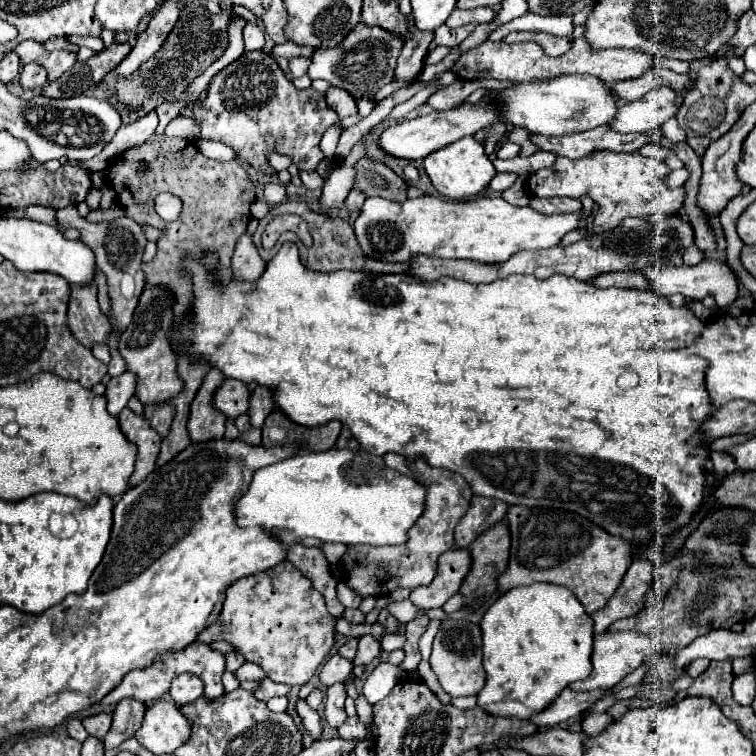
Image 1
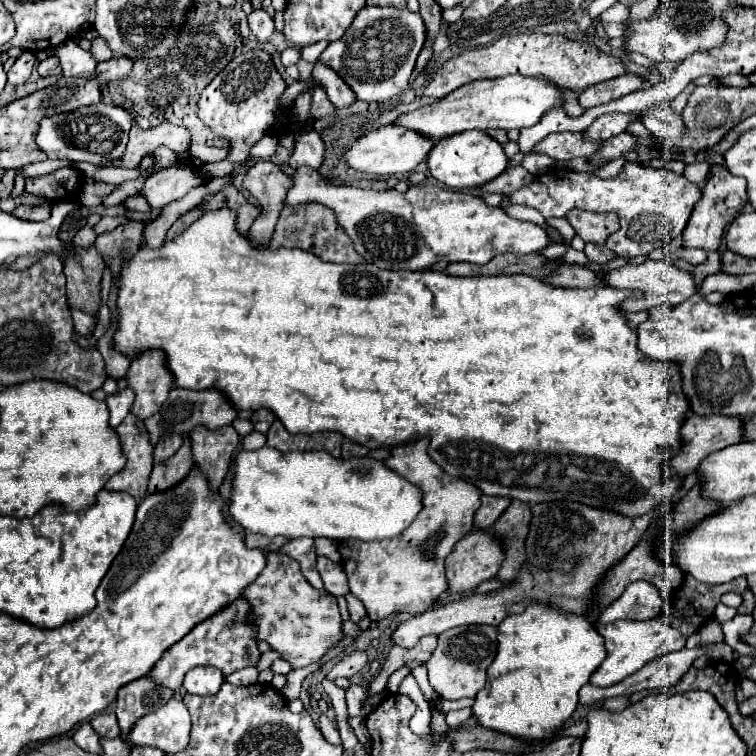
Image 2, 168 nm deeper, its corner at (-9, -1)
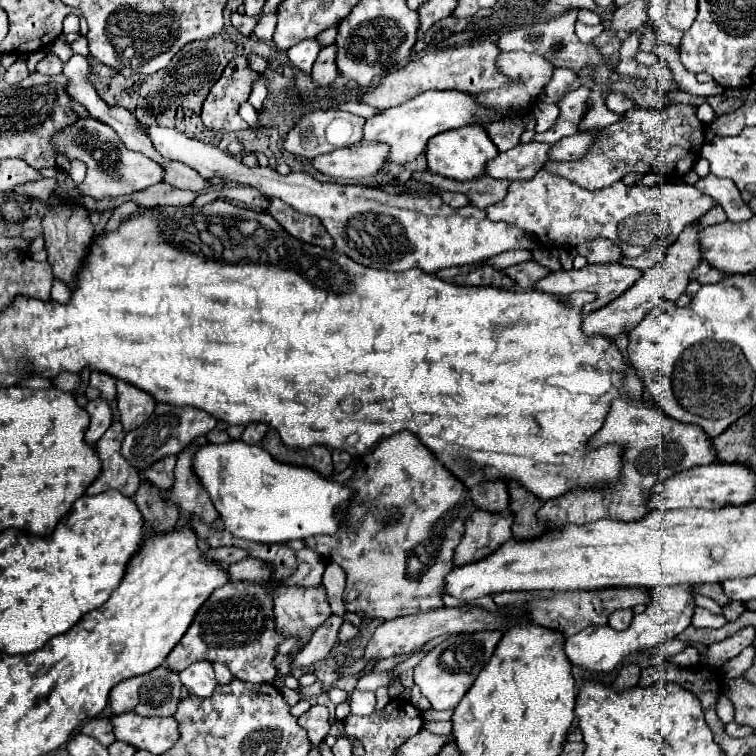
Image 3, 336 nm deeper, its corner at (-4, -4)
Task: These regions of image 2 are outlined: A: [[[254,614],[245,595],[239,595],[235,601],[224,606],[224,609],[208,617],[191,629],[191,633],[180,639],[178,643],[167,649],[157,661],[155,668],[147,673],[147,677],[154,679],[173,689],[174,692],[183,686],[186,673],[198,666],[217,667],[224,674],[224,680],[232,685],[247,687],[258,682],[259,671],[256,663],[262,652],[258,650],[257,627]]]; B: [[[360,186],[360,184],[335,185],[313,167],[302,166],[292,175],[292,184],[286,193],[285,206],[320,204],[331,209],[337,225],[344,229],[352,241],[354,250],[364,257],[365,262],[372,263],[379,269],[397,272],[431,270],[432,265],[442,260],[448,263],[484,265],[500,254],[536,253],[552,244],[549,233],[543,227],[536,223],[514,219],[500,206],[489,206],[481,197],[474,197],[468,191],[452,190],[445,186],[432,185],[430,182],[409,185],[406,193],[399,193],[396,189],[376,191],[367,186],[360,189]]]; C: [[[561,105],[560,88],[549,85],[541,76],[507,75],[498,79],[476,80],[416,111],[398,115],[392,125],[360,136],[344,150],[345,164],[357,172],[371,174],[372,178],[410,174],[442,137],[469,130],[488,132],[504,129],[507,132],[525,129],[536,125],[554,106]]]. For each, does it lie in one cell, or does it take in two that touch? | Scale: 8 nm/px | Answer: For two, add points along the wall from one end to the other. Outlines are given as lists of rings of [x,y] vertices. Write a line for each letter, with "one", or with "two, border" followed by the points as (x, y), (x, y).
A: two, border (255, 668), (244, 667), (234, 670), (225, 676)
B: one
C: two, border (392, 124), (398, 127), (409, 128), (435, 141)

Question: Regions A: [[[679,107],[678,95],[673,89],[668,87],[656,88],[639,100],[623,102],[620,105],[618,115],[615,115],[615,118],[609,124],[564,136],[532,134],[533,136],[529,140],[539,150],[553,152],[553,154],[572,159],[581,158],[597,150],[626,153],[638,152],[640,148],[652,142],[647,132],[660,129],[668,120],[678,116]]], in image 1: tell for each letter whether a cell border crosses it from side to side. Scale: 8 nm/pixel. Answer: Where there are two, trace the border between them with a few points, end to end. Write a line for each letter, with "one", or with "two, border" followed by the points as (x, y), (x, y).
A: two, border (609, 124), (619, 131), (646, 133)

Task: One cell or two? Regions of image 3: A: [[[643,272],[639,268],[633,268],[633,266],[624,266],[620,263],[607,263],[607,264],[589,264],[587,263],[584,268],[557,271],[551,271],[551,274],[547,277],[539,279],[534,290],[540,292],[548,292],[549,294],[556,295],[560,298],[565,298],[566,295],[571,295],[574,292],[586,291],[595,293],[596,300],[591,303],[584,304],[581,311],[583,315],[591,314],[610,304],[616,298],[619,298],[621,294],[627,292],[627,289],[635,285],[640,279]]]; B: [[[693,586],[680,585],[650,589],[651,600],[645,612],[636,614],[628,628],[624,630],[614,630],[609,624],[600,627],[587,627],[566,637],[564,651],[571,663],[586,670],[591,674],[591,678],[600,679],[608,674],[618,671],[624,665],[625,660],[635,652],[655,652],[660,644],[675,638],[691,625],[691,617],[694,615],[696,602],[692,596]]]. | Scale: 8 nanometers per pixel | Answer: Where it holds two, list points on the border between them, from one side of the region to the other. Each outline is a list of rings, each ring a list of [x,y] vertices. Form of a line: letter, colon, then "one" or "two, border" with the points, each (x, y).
A: one
B: one

